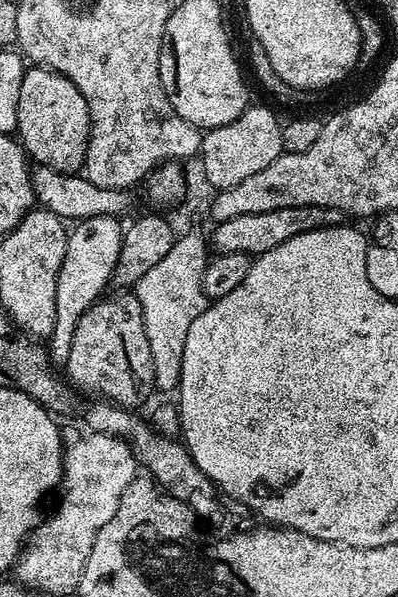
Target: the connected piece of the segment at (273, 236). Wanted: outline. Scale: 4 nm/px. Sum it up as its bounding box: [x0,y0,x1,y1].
[209,207,344,257]

